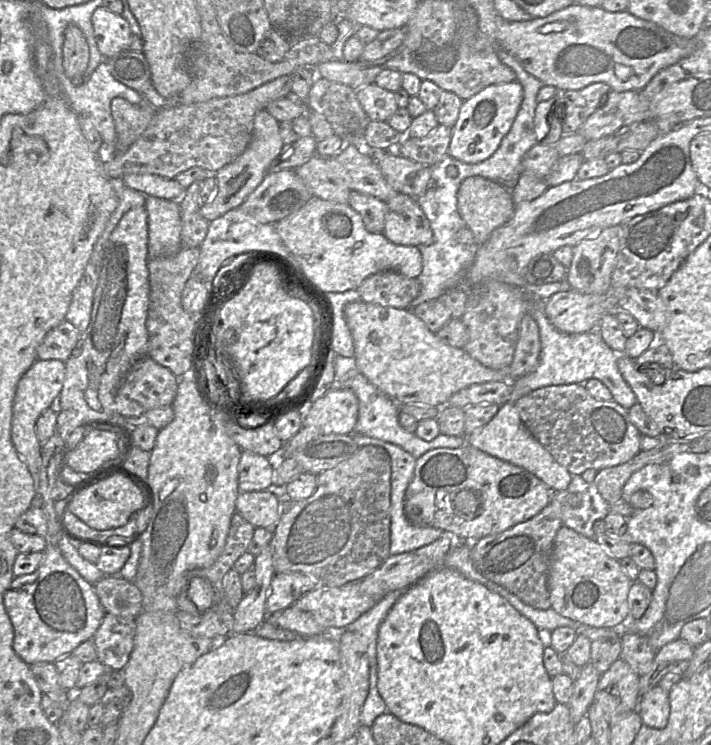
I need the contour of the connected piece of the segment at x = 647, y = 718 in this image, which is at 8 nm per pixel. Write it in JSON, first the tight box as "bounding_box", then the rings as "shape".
{"bounding_box":[638,685,670,729],"shape":[[[659,685],[651,688],[640,697],[638,713],[643,724],[656,729],[664,728],[670,713],[668,692]]]}

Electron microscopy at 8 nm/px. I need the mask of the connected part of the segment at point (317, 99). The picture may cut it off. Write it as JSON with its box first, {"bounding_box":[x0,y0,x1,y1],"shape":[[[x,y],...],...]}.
{"bounding_box":[307,77,369,135],"shape":[[[317,77],[309,91],[307,103],[310,110],[322,115],[330,124],[334,135],[364,135],[369,117],[357,100],[352,88]]]}

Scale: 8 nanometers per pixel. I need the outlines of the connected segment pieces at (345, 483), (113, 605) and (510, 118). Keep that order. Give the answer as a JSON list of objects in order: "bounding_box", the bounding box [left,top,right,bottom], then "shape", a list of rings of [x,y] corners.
[{"bounding_box":[269,446,391,587],"shape":[[[361,446],[347,460],[317,475],[317,488],[308,498],[281,501],[280,518],[269,543],[275,572],[299,572],[319,585],[339,587],[360,580],[390,556],[391,459],[379,446]]]},{"bounding_box":[94,575,142,620],"shape":[[[105,575],[94,590],[106,613],[136,620],[142,610],[142,594],[133,581],[119,575]]]},{"bounding_box":[448,80,523,164],"shape":[[[514,80],[489,85],[462,103],[455,125],[448,155],[468,164],[477,164],[491,157],[504,136],[510,131],[523,101],[523,87]]]}]

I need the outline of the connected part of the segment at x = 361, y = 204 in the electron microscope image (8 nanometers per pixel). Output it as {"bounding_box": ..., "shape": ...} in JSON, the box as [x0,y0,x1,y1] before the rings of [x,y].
{"bounding_box":[348,191,387,234],"shape":[[[351,191],[348,205],[360,214],[368,232],[383,234],[387,209],[386,202],[370,195]]]}

